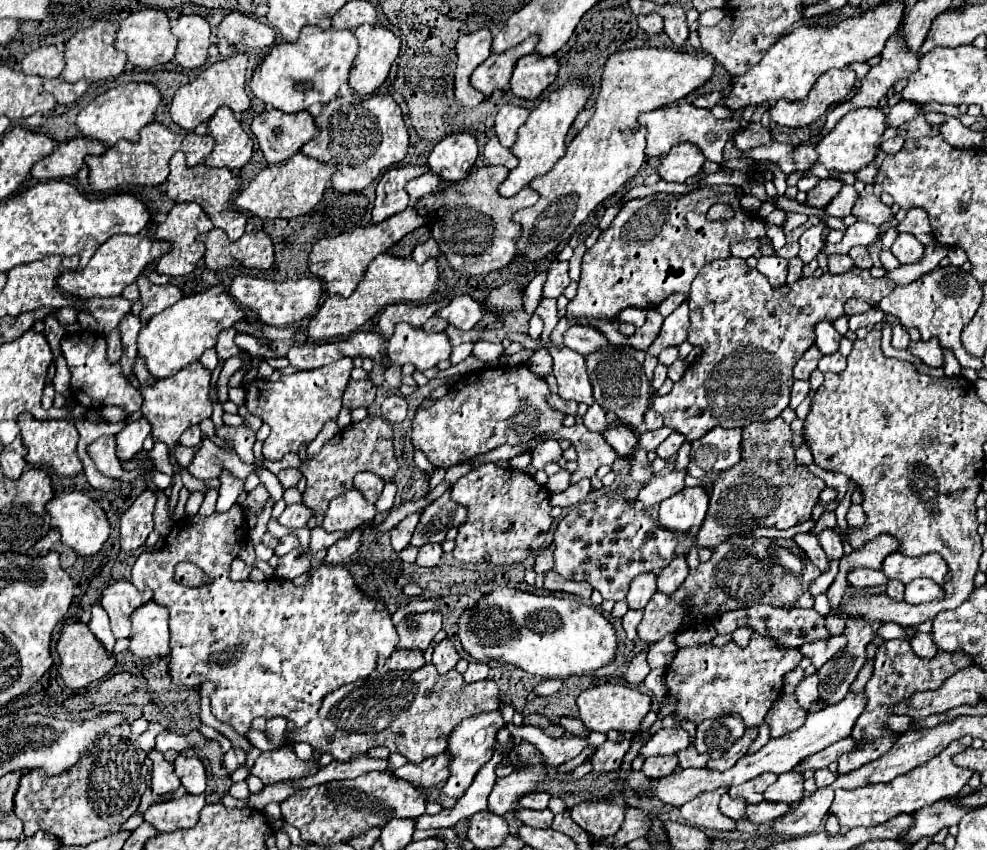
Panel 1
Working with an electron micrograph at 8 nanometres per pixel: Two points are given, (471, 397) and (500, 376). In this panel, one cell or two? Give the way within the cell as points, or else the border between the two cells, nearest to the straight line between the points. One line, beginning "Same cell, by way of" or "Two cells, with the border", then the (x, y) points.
Same cell, by way of (482, 380)

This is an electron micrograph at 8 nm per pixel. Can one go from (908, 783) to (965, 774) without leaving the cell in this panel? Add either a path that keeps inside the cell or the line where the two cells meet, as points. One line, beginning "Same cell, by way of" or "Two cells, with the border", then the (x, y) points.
Same cell, by way of (950, 788)

